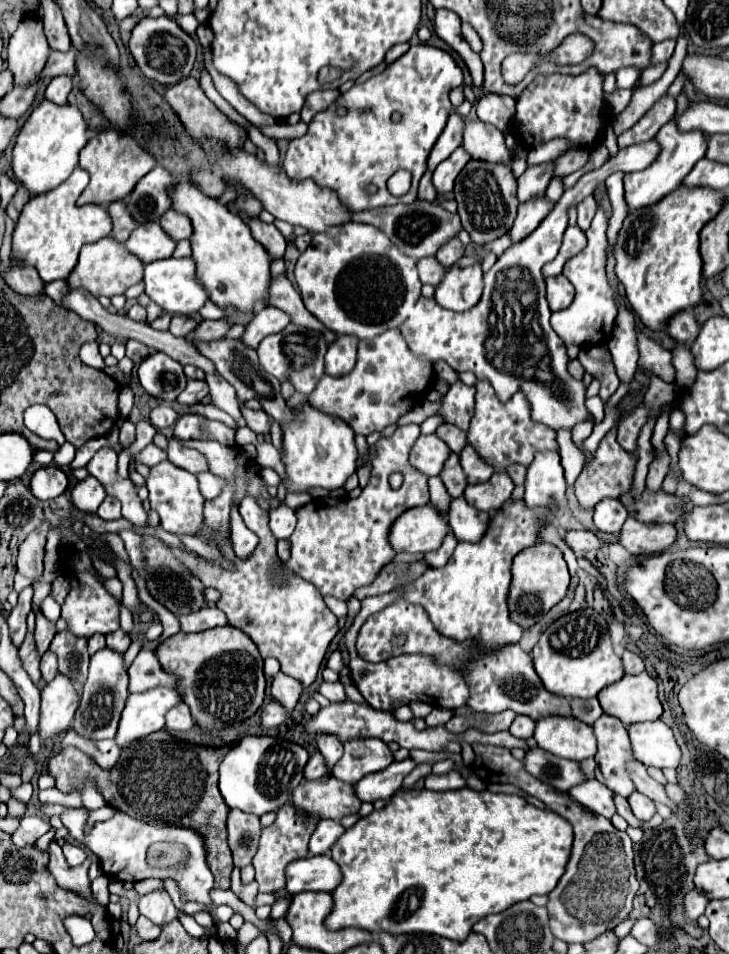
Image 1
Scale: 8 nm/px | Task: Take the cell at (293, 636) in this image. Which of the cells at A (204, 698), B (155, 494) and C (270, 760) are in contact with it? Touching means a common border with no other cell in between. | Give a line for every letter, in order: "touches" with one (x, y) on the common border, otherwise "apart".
A: touches (249, 638)
B: touches (186, 534)
C: apart

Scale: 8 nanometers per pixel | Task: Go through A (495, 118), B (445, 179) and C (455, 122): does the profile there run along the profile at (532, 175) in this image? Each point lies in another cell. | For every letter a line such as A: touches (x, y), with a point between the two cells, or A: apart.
A: apart
B: apart
C: apart

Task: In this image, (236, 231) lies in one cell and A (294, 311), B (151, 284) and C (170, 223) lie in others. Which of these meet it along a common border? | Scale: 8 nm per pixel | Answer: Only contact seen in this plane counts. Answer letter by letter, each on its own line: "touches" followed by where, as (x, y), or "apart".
A: touches (268, 291)
B: touches (196, 278)
C: touches (188, 217)

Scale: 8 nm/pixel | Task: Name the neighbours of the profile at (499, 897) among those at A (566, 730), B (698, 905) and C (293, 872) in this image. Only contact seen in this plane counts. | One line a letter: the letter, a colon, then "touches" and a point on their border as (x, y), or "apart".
A: apart
B: apart
C: touches (339, 870)

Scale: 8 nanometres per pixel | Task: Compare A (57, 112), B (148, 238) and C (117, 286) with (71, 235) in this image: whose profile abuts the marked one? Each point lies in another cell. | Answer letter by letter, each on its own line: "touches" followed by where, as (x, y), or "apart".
A: touches (57, 185)
B: apart
C: touches (80, 250)

